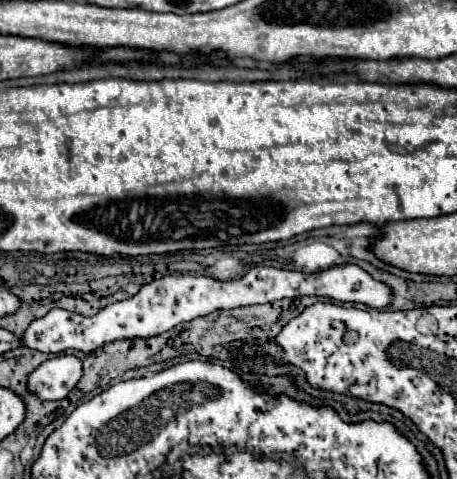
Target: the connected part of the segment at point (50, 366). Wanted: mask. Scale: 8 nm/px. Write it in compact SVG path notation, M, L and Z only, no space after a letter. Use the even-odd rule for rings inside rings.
M59 355L41 363L27 379L27 389L41 401L59 401L81 379L81 361L75 355Z

